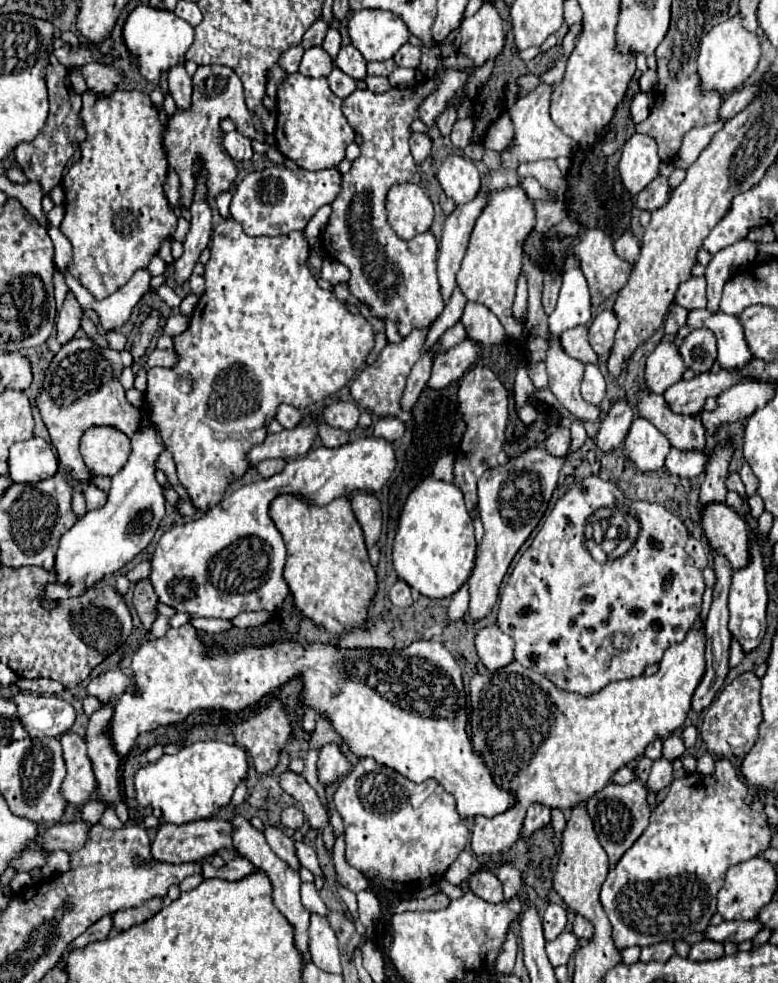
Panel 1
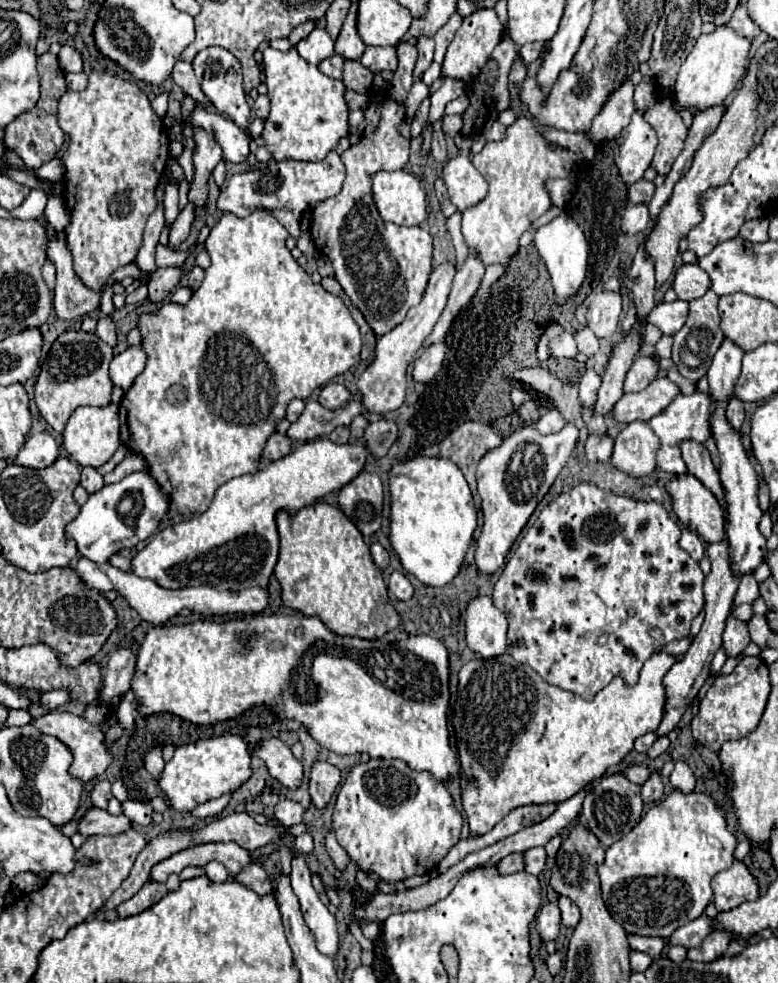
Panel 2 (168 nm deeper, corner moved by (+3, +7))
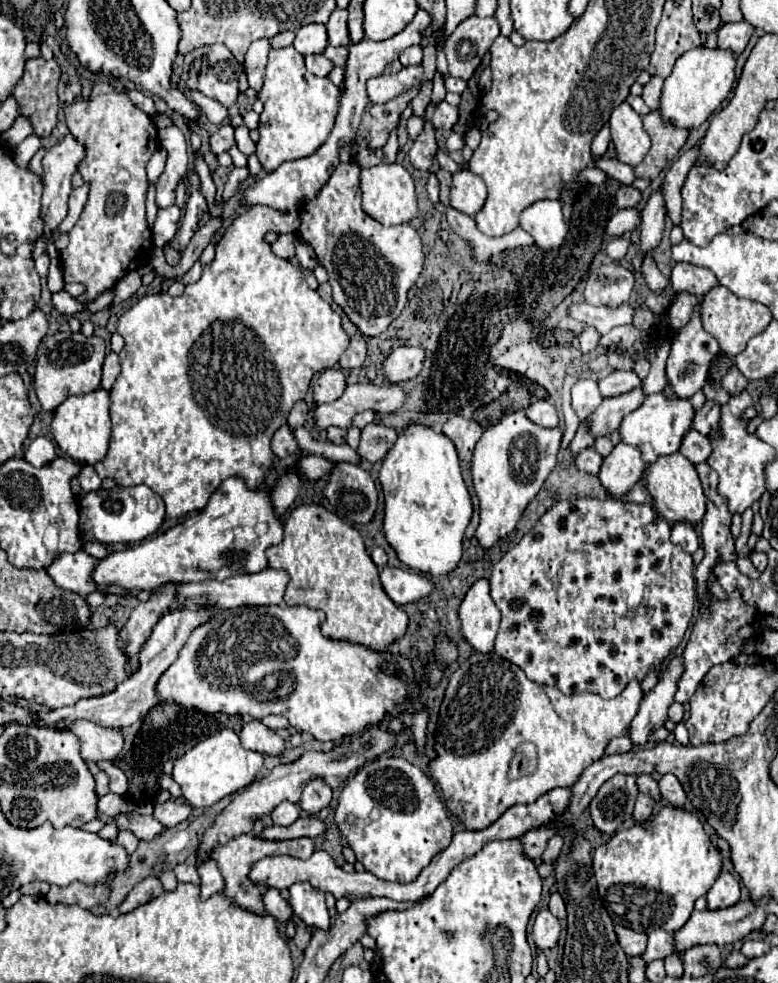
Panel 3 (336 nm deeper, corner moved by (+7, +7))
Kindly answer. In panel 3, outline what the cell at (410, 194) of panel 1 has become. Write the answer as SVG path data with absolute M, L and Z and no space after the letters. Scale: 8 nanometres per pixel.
M397 162L393 164L377 164L373 168L361 170L361 204L363 212L371 216L373 220L393 226L409 222L417 216L417 198L415 198L415 186L411 174Z

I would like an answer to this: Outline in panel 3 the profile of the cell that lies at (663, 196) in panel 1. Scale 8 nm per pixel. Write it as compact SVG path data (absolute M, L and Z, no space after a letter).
M621 186L615 200L617 200L619 208L635 208L639 204L639 200L641 200L641 192L631 188L631 186Z

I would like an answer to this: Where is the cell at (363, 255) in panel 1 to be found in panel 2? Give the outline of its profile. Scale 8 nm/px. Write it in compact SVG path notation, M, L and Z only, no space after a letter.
M345 88L345 102L349 110L363 110L365 130L361 140L341 156L347 168L343 190L313 210L311 236L315 246L331 258L337 282L363 312L375 336L383 336L405 320L411 306L421 302L431 274L433 238L419 226L401 230L395 224L385 224L371 194L371 180L379 170L405 168L409 160L409 140L399 132L399 124L405 120L405 106L389 94L359 94L351 88Z

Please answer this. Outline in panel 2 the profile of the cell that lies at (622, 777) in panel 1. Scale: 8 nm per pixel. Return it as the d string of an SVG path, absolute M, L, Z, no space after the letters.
M627 764L627 766L621 770L621 774L623 774L627 780L635 782L635 784L643 784L643 782L647 780L647 776L649 776L649 766L647 766L647 764Z

